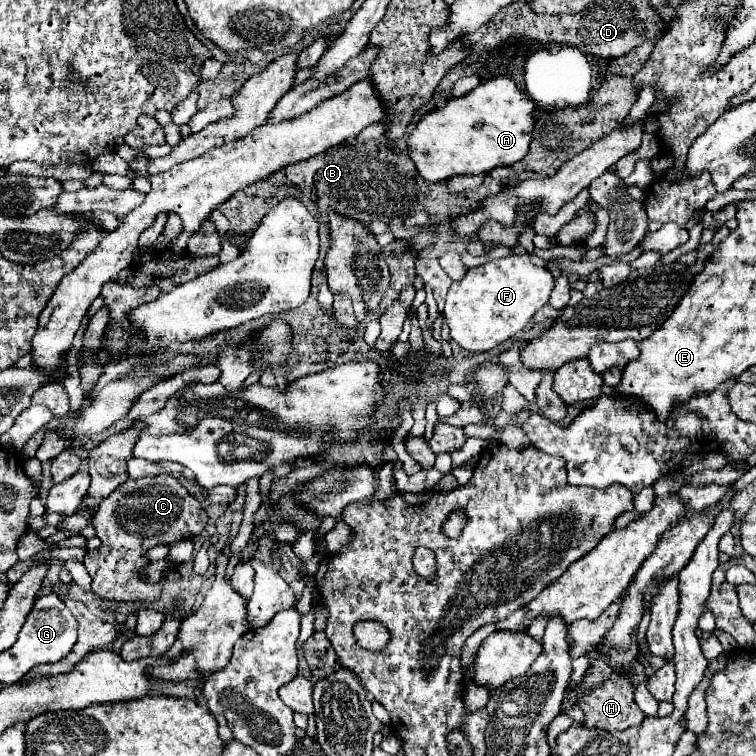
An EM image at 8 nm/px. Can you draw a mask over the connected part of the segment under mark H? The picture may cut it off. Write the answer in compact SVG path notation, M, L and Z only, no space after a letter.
M623 673L613 675L609 683L583 695L579 707L585 713L589 729L623 731L645 719L645 713L633 701L631 681Z

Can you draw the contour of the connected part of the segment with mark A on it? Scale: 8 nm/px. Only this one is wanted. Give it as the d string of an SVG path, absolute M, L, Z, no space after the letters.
M507 77L479 83L471 93L453 97L445 107L433 109L421 117L409 137L409 159L415 163L419 175L431 183L513 165L529 151L533 109L533 101Z

